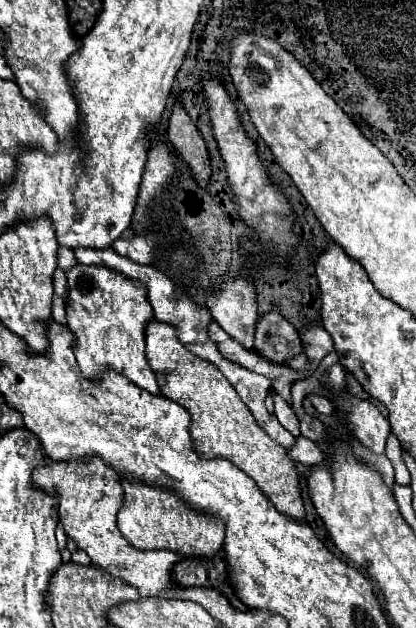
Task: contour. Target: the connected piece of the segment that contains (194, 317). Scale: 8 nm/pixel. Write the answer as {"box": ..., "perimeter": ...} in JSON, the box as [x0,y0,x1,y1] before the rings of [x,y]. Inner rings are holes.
{"box":[75,247,211,345],"perimeter":[[[111,247],[109,249],[75,249],[75,255],[77,255],[79,263],[85,263],[85,265],[105,265],[105,267],[111,267],[111,269],[127,275],[127,277],[139,279],[141,283],[149,285],[149,303],[151,303],[151,307],[155,311],[155,319],[161,321],[161,323],[173,325],[177,329],[177,339],[181,343],[185,343],[185,345],[187,343],[205,343],[209,339],[207,325],[211,321],[211,313],[205,307],[199,307],[195,301],[191,301],[185,293],[179,295],[179,287],[173,283],[173,279],[169,279],[157,267],[133,263],[127,257],[117,255]]]}

